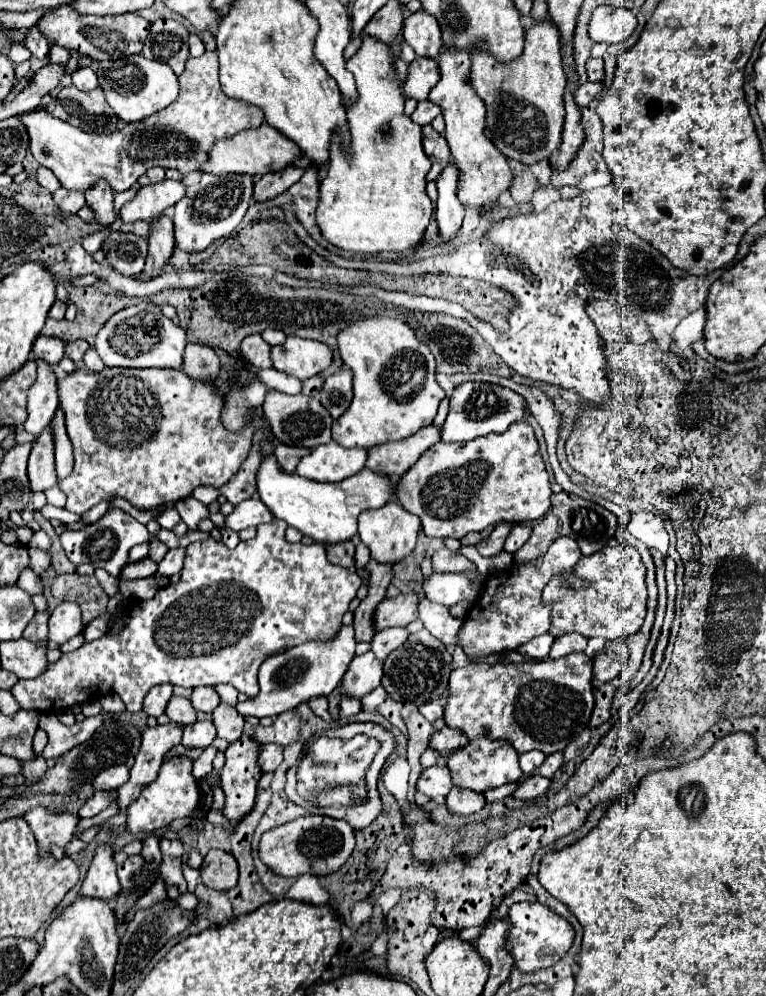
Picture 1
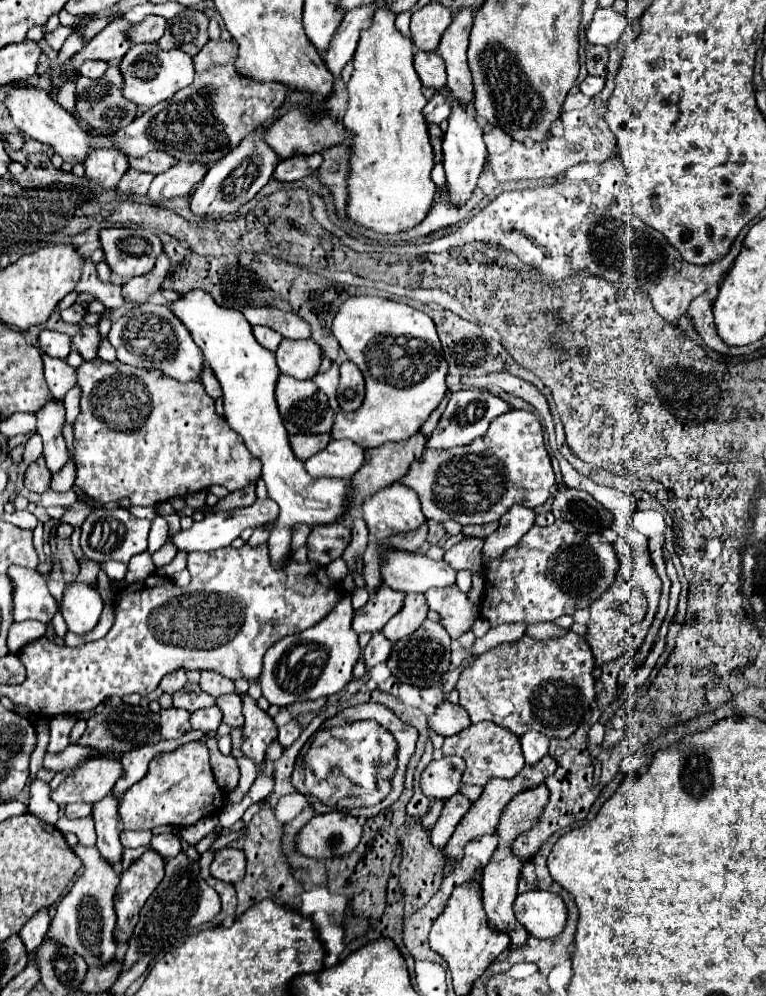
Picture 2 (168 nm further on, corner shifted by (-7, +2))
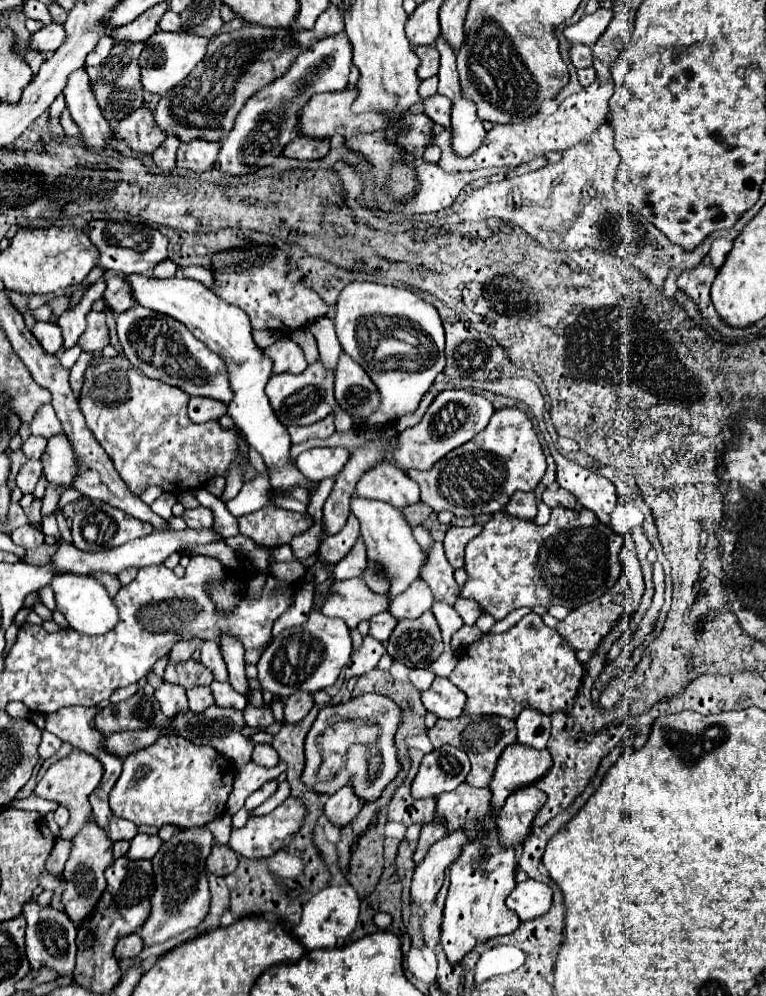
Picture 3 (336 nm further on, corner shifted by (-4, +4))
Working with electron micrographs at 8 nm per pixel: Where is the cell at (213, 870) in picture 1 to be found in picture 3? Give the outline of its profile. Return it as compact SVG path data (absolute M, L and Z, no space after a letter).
M215 845L211 849L211 855L207 857L207 871L219 877L227 877L237 869L237 863L239 857L229 845Z

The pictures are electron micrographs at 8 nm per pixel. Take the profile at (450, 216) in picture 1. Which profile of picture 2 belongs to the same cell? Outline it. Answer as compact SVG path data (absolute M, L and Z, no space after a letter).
M442 87L442 95L448 101L448 105L452 107L452 113L448 117L448 131L444 135L444 169L446 169L446 181L450 185L450 195L452 199L456 199L456 203L464 203L464 199L468 199L468 195L472 193L472 187L476 187L478 175L484 169L486 163L486 143L482 139L482 129L476 121L476 115L472 113L472 109L464 103L460 103L450 91L448 87Z

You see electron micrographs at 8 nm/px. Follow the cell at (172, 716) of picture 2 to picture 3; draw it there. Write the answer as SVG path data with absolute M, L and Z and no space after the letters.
M163 683L157 691L155 691L155 699L161 705L161 711L169 717L175 717L177 713L185 713L187 709L187 697L185 697L185 689L179 685L171 685L171 683Z

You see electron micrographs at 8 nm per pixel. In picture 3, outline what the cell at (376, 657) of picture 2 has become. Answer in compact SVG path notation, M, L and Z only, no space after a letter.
M379 613L371 619L371 629L369 629L369 635L373 639L377 639L379 643L385 643L389 639L389 635L393 633L397 621L391 613Z

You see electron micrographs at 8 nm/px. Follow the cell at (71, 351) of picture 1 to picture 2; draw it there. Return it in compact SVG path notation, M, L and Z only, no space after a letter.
M90 325L82 327L82 329L74 335L74 339L72 339L76 351L78 351L86 361L90 361L90 359L96 357L98 347L100 347L100 341L102 341L102 337L100 337L98 327L90 327Z

